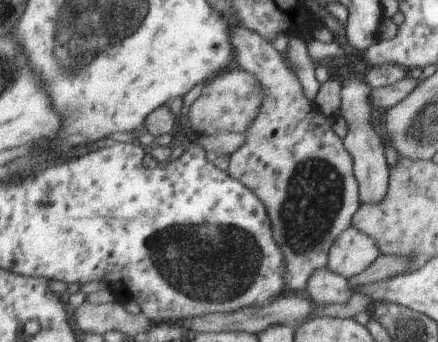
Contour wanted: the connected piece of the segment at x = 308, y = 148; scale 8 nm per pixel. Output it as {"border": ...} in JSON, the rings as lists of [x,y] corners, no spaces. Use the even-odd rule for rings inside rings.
{"border":[[[231,24],[230,29],[232,44],[236,49],[235,64],[260,79],[266,98],[260,114],[245,133],[247,143],[231,155],[228,172],[252,189],[268,208],[274,235],[288,265],[285,277],[287,292],[304,295],[309,278],[317,270],[327,267],[333,244],[352,226],[360,210],[362,201],[360,184],[354,172],[354,159],[344,140],[335,133],[336,118],[324,115],[305,99],[301,81],[293,71],[287,69],[281,59],[282,53],[274,49],[261,34],[246,28],[245,24]]]}

